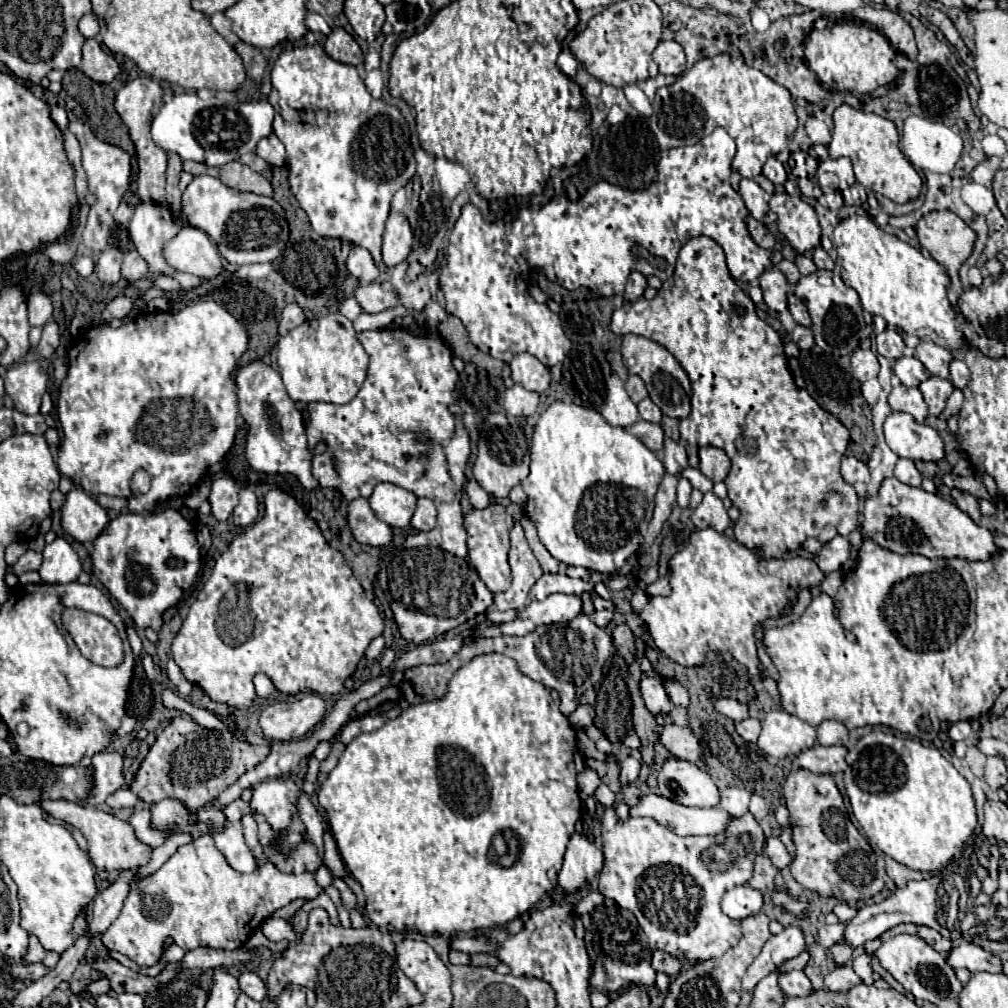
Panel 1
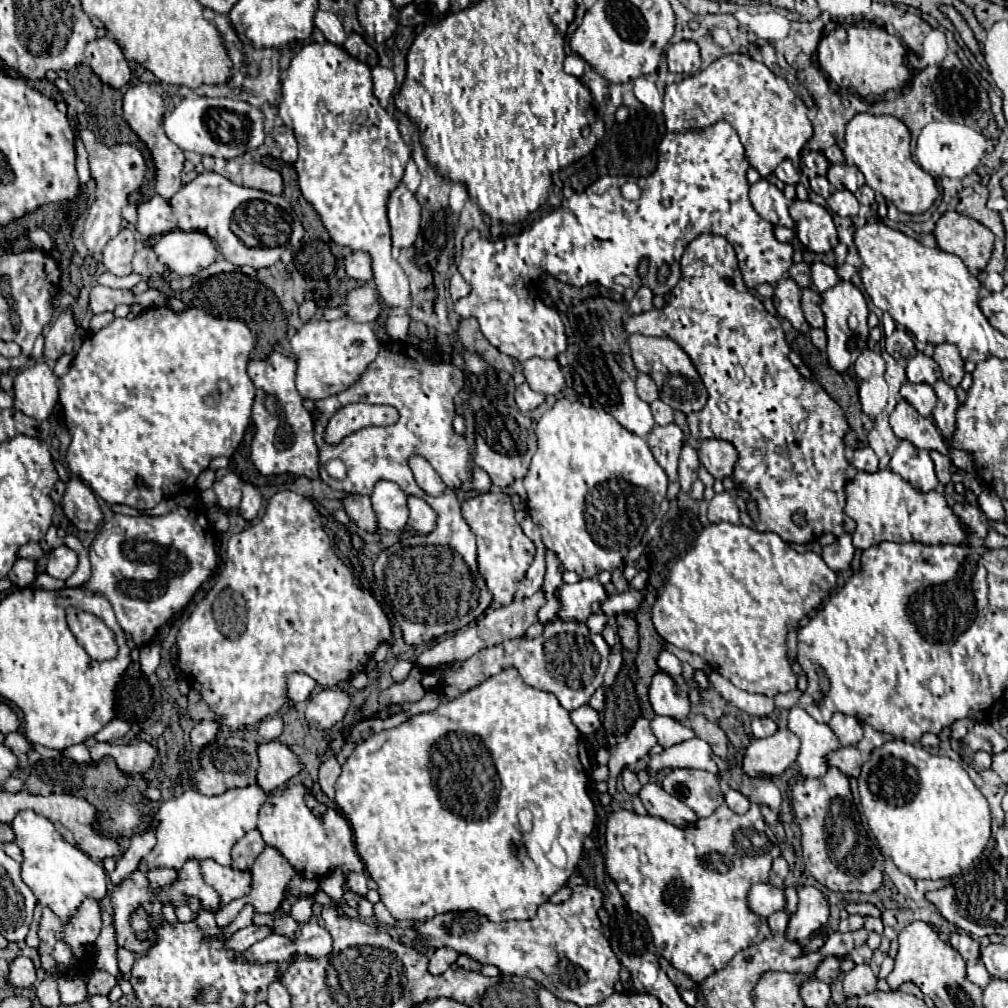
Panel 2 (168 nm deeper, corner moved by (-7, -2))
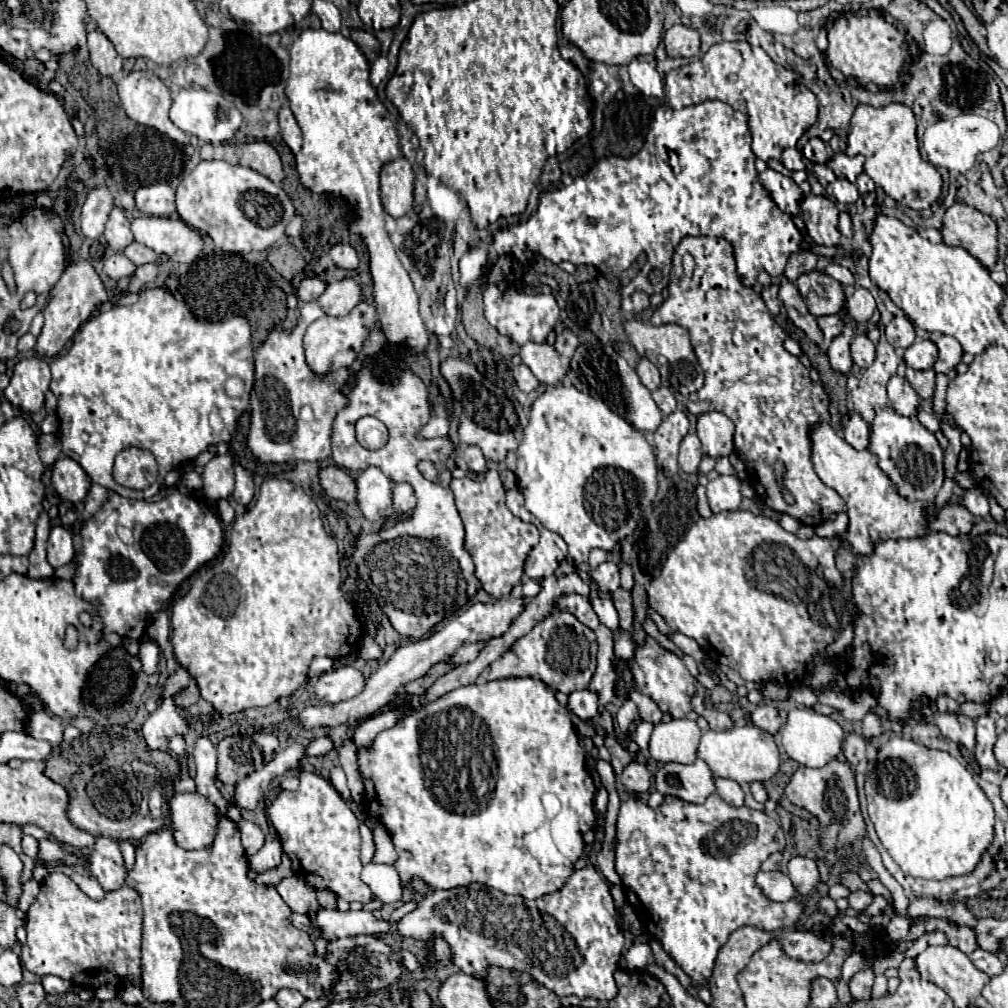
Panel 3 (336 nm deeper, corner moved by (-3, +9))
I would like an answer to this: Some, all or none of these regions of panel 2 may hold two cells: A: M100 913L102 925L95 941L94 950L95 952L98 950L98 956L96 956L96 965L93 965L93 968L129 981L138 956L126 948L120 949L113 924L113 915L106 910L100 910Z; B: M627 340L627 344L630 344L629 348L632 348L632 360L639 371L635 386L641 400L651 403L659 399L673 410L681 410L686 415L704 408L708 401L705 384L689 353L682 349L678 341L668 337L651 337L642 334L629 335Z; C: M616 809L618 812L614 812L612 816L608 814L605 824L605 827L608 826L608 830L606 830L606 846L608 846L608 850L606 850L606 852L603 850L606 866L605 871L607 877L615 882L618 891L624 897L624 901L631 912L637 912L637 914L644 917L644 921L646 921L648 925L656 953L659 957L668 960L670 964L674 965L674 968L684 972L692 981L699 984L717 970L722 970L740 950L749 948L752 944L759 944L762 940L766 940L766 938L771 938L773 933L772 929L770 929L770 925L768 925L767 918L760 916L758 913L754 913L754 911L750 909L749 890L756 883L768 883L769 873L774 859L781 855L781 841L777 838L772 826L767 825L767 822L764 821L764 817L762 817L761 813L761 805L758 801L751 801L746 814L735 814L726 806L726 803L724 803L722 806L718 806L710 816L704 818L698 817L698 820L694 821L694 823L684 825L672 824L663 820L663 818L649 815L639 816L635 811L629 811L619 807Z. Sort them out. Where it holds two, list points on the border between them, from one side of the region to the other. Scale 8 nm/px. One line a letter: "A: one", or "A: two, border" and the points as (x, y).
A: two, border (120, 949), (116, 953), (120, 978)
B: two, border (639, 372), (644, 371), (653, 380), (658, 388), (659, 398)
C: one

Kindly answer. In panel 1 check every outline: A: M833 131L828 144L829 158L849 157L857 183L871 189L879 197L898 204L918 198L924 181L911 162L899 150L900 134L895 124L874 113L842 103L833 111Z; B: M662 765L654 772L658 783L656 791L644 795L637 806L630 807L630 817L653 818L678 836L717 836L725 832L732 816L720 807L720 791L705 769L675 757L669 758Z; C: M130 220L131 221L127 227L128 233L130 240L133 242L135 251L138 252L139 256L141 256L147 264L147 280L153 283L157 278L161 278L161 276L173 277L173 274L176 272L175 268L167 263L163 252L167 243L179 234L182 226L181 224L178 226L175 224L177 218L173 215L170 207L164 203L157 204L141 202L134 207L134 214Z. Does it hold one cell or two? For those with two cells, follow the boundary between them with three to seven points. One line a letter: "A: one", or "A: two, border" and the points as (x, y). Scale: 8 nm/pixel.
A: one
B: two, border (655, 791), (673, 801), (689, 806), (710, 807), (718, 805)
C: one

